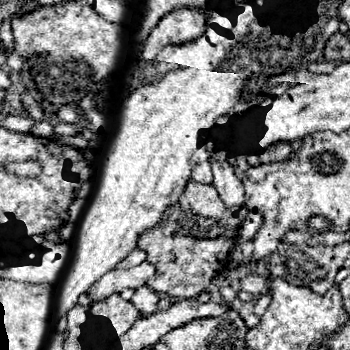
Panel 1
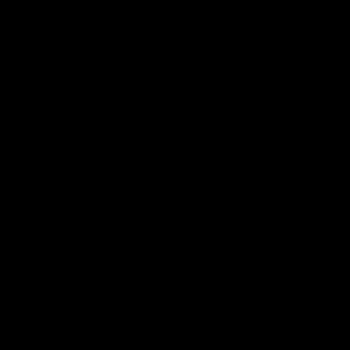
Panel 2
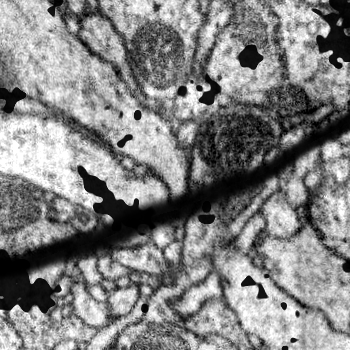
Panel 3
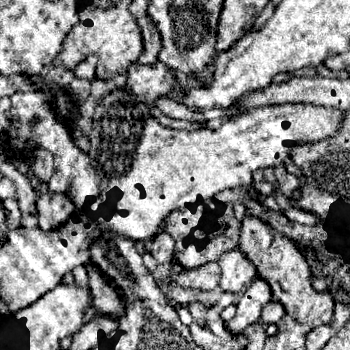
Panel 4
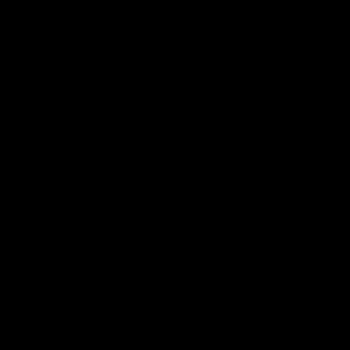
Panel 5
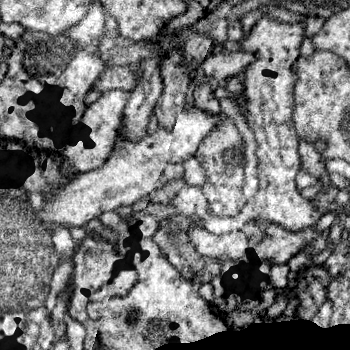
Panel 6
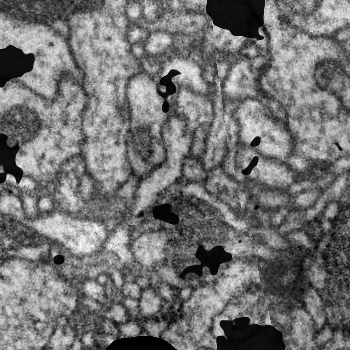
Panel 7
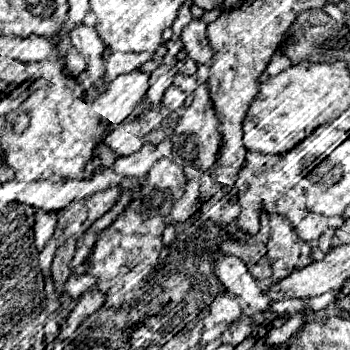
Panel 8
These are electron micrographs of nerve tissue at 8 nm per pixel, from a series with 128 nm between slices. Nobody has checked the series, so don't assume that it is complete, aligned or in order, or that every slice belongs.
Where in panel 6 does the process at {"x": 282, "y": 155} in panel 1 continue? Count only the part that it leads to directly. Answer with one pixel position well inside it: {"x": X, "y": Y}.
{"x": 312, "y": 162}

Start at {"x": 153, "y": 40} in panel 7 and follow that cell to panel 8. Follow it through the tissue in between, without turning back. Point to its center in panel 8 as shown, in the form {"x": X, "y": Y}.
{"x": 173, "y": 100}

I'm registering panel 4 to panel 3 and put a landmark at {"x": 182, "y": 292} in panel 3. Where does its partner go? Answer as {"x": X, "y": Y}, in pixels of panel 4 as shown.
{"x": 142, "y": 303}

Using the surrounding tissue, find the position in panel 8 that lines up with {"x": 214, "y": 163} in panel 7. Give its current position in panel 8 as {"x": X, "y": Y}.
{"x": 147, "y": 223}

